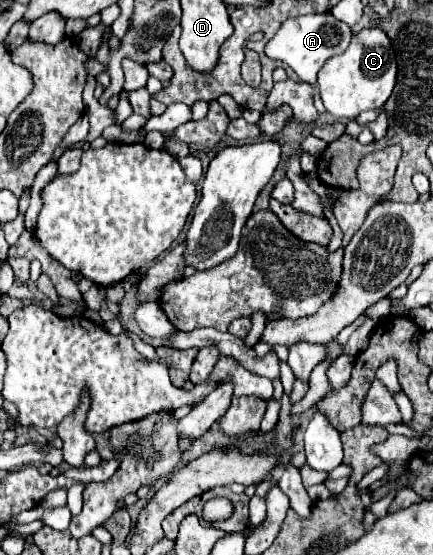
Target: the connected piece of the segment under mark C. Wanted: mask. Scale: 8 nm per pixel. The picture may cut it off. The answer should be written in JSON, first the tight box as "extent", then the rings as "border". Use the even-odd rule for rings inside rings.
{"extent":[318,28,396,120],"border":[[[380,28],[354,34],[348,50],[332,56],[318,72],[318,90],[326,110],[338,120],[354,120],[364,110],[382,110],[396,84],[396,58],[388,36]]]}

